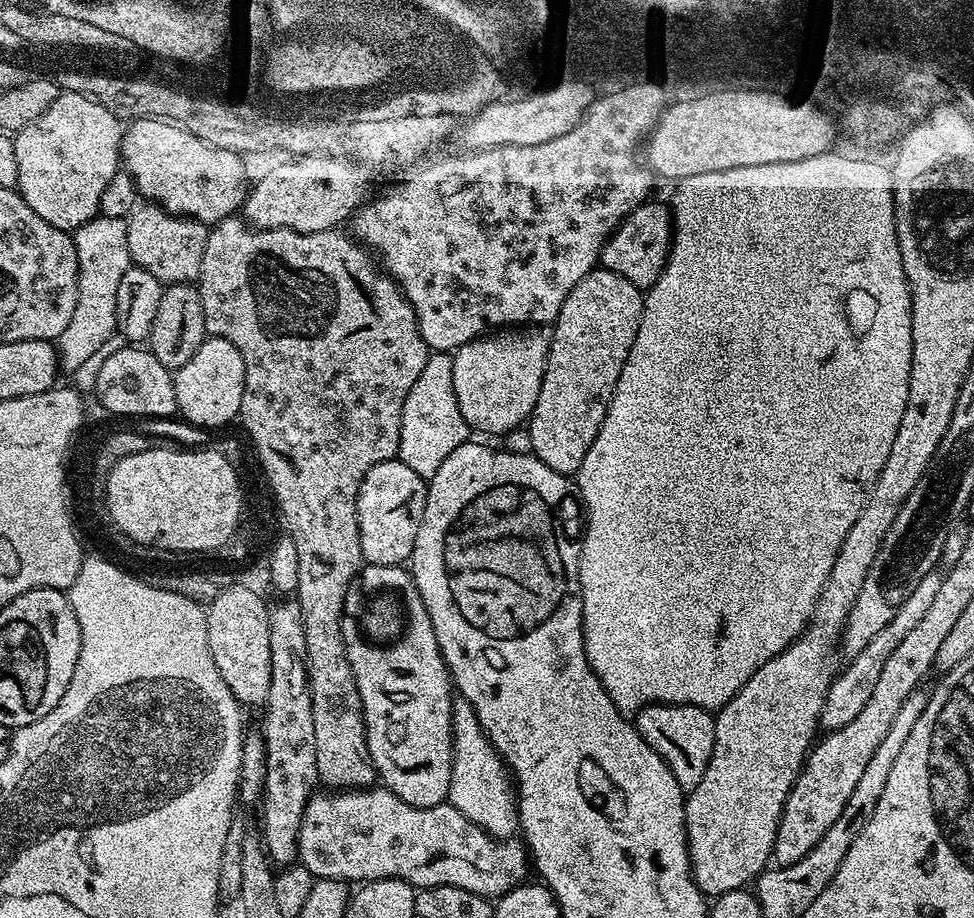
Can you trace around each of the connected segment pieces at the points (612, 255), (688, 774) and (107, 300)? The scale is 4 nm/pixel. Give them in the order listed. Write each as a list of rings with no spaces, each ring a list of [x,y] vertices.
[[[667,203],[639,204],[633,212],[614,229],[612,235],[600,251],[599,267],[610,270],[614,274],[622,274],[626,282],[634,282],[634,286],[647,290],[658,282],[662,270],[668,264],[668,255],[672,249],[672,210]]]
[[[647,704],[635,713],[634,723],[640,737],[670,766],[670,774],[685,794],[694,790],[710,766],[710,754],[714,754],[714,726],[716,717],[707,708],[689,704]]]
[[[97,215],[81,228],[75,229],[72,241],[78,250],[78,306],[74,306],[74,318],[58,341],[58,364],[65,373],[78,370],[97,350],[102,350],[108,340],[117,335],[116,307],[118,285],[122,274],[133,267],[130,250],[126,246],[127,219],[119,220]]]

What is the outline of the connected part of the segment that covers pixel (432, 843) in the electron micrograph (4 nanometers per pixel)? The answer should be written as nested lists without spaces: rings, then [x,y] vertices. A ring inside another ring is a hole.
[[[373,786],[370,788],[365,788],[363,790],[336,790],[331,794],[324,794],[328,796],[320,796],[321,794],[313,795],[312,799],[309,800],[308,805],[306,806],[306,810],[304,811],[304,817],[302,818],[302,826],[300,827],[300,837],[298,838],[298,846],[296,847],[296,851],[298,853],[299,863],[304,865],[306,870],[310,870],[310,874],[313,878],[319,878],[321,880],[342,880],[345,882],[353,882],[352,880],[356,880],[355,882],[367,882],[369,880],[405,880],[406,883],[411,884],[413,888],[419,890],[422,888],[433,888],[434,886],[458,886],[462,890],[470,890],[470,894],[478,894],[479,896],[485,898],[499,898],[505,896],[506,893],[510,891],[511,888],[517,888],[519,884],[525,883],[529,879],[530,876],[530,853],[525,847],[523,843],[519,839],[509,838],[506,840],[497,840],[488,835],[487,832],[483,832],[477,824],[474,822],[470,822],[470,818],[466,818],[462,813],[458,811],[458,809],[453,806],[453,804],[449,804],[447,802],[439,804],[438,806],[430,806],[429,808],[415,808],[414,806],[410,806],[406,802],[402,802],[402,798],[398,798],[394,793],[391,792],[390,789],[385,788],[383,786]]]

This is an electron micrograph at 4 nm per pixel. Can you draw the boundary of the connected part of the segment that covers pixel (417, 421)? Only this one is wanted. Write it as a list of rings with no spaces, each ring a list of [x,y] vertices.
[[[432,352],[426,362],[422,374],[418,374],[418,382],[410,386],[410,394],[406,394],[406,402],[402,406],[402,434],[398,458],[414,474],[418,474],[426,482],[433,474],[458,450],[458,446],[469,443],[470,429],[466,418],[462,418],[462,410],[458,410],[458,398],[454,398],[454,362],[451,352]]]

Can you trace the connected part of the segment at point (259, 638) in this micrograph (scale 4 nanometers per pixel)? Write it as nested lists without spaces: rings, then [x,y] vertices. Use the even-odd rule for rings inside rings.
[[[237,582],[222,591],[214,601],[209,603],[210,614],[204,620],[204,644],[212,658],[219,679],[227,684],[231,695],[241,705],[261,707],[268,699],[270,682],[270,628],[269,628],[269,605],[252,588]]]

